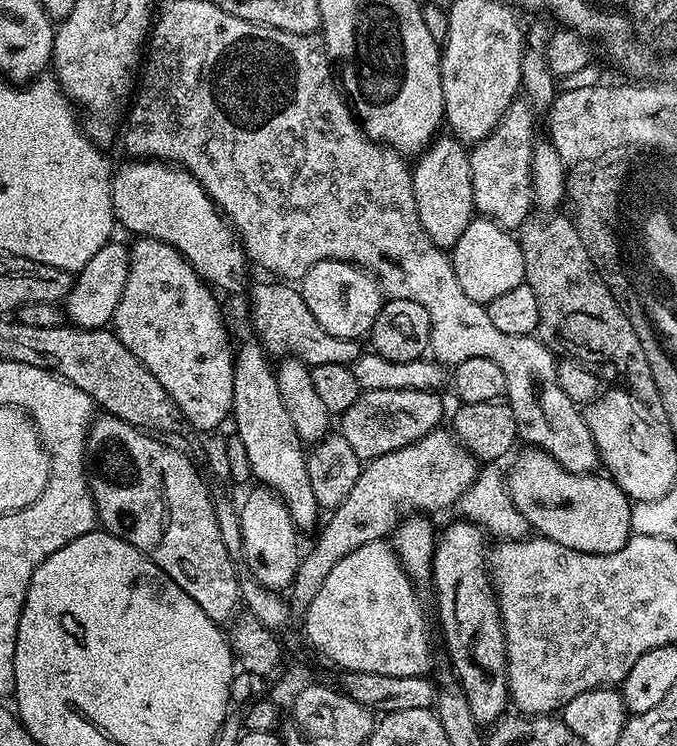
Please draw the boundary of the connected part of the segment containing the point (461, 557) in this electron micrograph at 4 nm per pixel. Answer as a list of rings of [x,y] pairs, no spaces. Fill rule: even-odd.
[[[463,518],[457,521],[439,533],[432,559],[431,587],[436,588],[436,612],[440,615],[444,648],[452,663],[450,671],[460,681],[466,702],[470,702],[474,722],[477,726],[487,726],[510,708],[504,627],[496,594],[492,591],[492,577],[488,575],[485,529]]]

